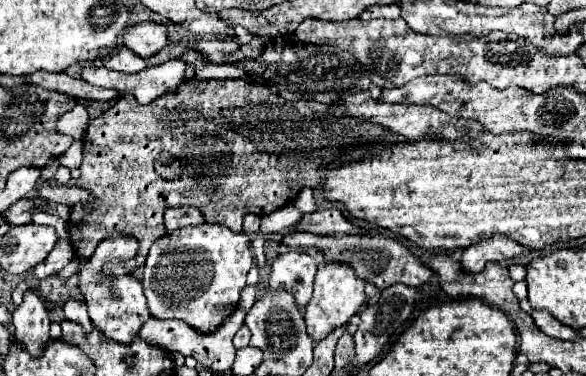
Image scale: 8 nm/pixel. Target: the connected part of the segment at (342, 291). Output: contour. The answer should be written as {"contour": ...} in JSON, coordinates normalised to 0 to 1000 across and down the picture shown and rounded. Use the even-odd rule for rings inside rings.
{"contour":[[[548,702],[541,718],[541,739],[538,739],[538,771],[534,771],[534,793],[520,819],[520,862],[524,862],[524,888],[544,910],[551,904],[558,888],[565,888],[565,878],[589,867],[606,835],[616,830],[616,819],[623,814],[623,750],[606,739],[606,718],[599,718],[599,707],[572,707],[572,702]]]}

